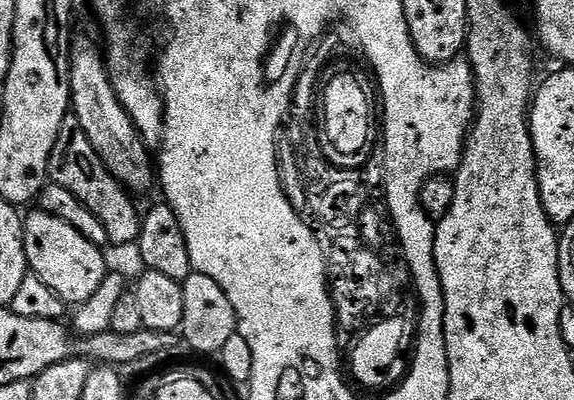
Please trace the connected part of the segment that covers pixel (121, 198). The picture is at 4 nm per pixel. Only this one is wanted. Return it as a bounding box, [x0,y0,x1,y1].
[49,116,142,246]

